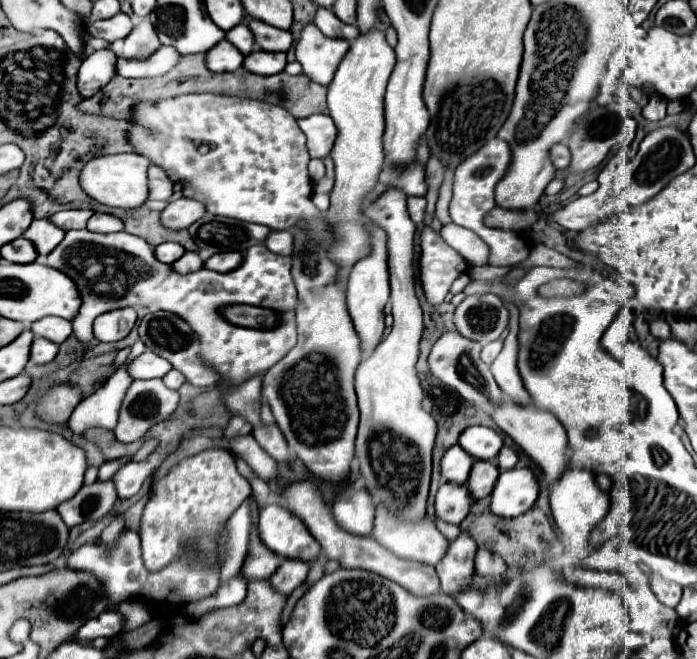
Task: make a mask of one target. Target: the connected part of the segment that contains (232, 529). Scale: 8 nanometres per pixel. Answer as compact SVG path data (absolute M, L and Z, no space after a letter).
M253 493L245 499L243 505L239 505L239 509L235 511L235 515L231 515L227 529L229 529L229 539L227 539L227 561L223 565L223 573L221 573L221 583L225 583L227 579L231 579L233 575L237 575L241 571L243 565L243 557L245 551L249 547L251 541L251 507L249 503Z

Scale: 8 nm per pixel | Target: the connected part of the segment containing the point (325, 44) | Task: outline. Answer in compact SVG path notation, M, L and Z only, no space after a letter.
M307 25L301 33L301 39L297 41L295 55L297 61L303 65L303 73L319 83L329 85L333 81L333 75L349 51L349 43L343 39L329 39L319 33L315 25Z

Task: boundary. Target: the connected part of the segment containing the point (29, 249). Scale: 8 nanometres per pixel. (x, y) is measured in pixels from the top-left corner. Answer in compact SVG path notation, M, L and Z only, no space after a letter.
M19 237L1 247L1 257L11 263L33 263L37 259L37 251L31 241Z

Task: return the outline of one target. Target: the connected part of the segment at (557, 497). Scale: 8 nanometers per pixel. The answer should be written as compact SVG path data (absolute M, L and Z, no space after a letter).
M567 467L567 475L563 475L563 479L559 479L559 483L553 483L551 487L551 513L563 537L571 539L571 549L587 547L589 533L607 515L609 503L609 495L603 493L595 483L595 473L581 467Z

